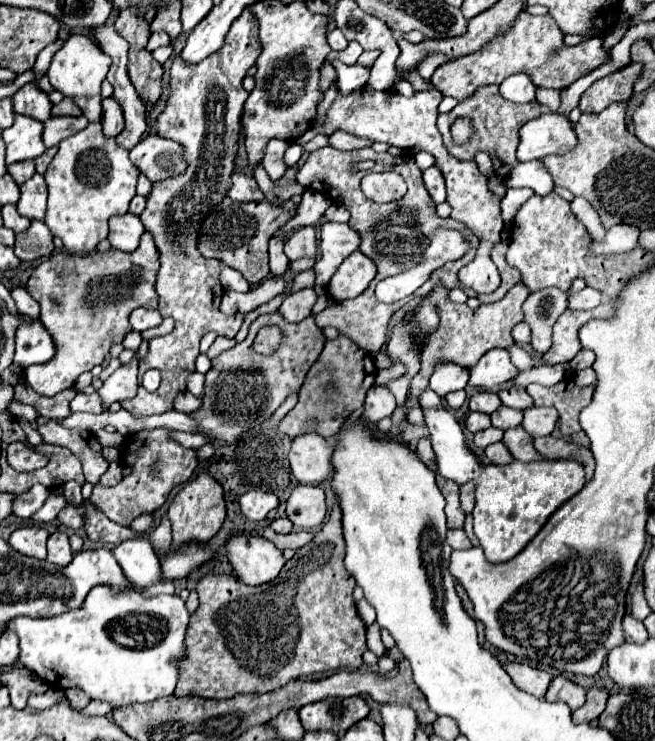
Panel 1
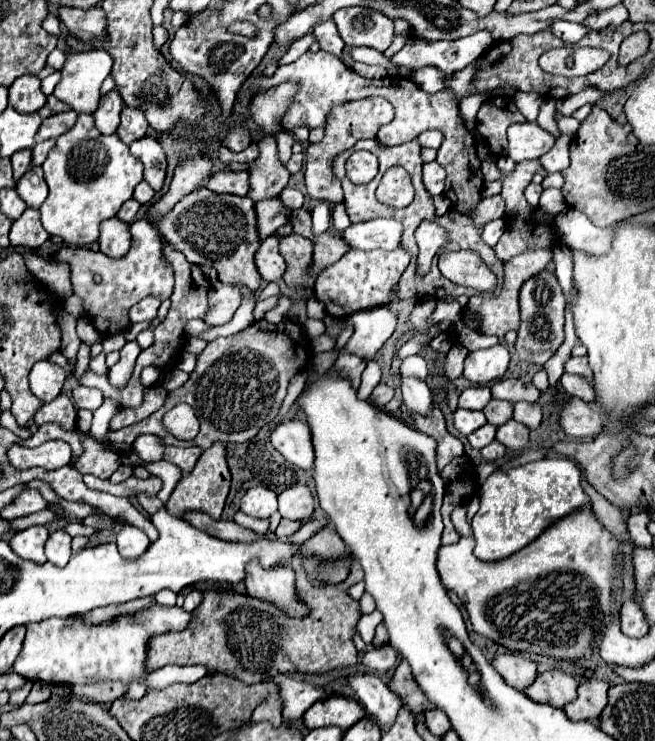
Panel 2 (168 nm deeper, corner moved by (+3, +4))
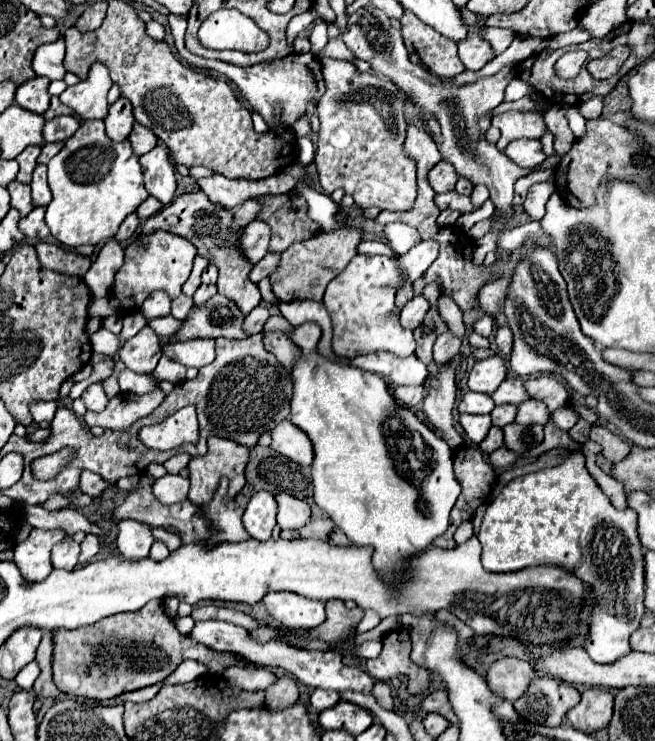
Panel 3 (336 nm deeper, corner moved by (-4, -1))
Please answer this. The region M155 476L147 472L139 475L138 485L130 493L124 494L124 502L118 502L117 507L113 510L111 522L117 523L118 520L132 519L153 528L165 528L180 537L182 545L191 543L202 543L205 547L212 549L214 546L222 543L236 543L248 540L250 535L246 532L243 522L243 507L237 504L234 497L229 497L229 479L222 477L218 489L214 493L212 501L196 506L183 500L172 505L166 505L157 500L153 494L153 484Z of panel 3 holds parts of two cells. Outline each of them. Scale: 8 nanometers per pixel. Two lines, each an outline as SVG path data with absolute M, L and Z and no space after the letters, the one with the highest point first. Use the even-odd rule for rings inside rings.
M147 472L139 475L138 485L130 493L124 494L124 502L118 502L117 507L113 510L111 522L117 523L118 520L132 519L145 524L149 524L153 528L165 528L169 532L173 532L180 537L182 545L191 543L202 543L209 538L211 531L206 523L206 519L201 517L199 506L192 504L189 500L183 500L172 505L166 505L157 500L153 494L153 484L155 476Z
M222 477L212 501L199 507L199 513L211 531L202 544L212 549L218 544L248 540L250 535L242 522L243 509L234 497L229 497L229 479Z

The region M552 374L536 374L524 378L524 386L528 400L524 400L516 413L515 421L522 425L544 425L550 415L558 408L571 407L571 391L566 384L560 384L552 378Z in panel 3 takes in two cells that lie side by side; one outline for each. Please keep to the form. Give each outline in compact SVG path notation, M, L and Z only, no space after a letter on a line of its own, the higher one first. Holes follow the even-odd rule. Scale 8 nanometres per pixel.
M536 374L529 378L524 378L524 386L529 398L541 400L546 404L550 415L558 408L571 407L571 391L566 384L560 384L558 380L552 378L552 374Z
M528 397L528 400L524 400L518 406L515 421L522 425L544 425L550 418L549 410L544 402Z

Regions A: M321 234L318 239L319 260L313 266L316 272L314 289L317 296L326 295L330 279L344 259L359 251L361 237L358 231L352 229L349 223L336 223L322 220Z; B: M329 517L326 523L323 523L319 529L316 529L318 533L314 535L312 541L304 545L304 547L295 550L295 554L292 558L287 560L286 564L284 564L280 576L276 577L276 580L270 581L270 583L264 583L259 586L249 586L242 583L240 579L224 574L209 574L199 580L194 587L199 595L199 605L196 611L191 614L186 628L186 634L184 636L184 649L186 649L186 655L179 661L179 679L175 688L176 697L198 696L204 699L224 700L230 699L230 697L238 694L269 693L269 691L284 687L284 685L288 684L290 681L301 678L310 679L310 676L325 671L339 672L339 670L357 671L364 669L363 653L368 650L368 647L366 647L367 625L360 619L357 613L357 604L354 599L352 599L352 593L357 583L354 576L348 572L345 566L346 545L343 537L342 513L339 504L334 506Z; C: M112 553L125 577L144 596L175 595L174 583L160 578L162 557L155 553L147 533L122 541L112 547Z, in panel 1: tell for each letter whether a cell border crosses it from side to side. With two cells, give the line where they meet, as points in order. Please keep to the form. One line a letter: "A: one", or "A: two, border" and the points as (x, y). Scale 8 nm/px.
A: one
B: one
C: one

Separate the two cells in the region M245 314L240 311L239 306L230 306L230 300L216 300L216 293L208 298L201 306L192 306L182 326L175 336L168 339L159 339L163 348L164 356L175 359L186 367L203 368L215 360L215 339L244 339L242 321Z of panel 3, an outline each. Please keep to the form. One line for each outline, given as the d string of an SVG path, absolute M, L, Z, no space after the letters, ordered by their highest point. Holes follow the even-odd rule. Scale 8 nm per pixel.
M215 293L201 306L192 306L175 336L159 341L161 345L167 345L199 338L244 339L244 318L239 306L230 306L230 300L216 300Z
M199 338L162 345L164 356L186 367L203 368L215 360L215 339Z

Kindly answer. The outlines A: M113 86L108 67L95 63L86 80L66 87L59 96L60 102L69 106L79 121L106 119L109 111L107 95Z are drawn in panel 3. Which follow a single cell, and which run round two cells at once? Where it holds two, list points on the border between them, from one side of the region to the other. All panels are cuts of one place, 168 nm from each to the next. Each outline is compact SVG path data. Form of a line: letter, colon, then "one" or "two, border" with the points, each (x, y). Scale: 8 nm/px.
A: one

